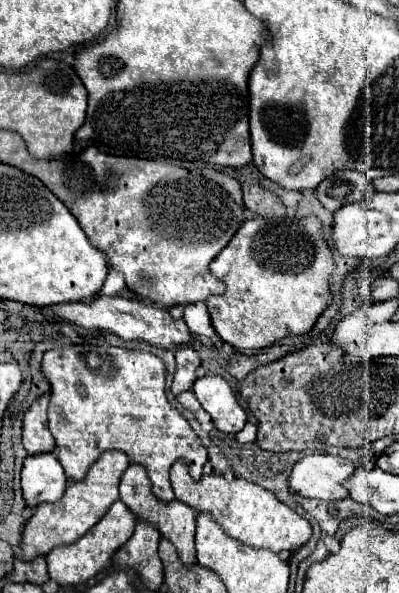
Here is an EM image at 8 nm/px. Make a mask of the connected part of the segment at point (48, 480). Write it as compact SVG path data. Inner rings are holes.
M54 452L38 458L26 456L22 468L22 494L26 506L38 506L44 502L58 502L66 490L66 474L56 460Z

